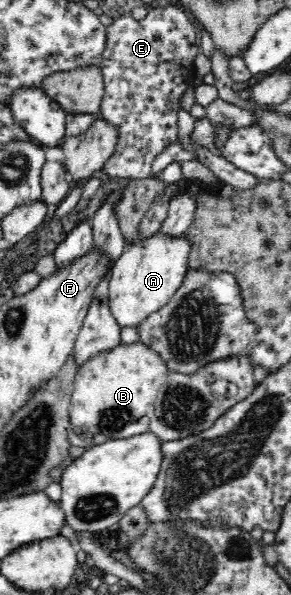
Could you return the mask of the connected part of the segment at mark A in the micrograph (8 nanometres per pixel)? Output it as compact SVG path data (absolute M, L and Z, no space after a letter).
M159 230L155 234L140 239L137 243L124 249L123 254L114 262L108 278L109 306L111 314L116 318L119 326L136 327L149 314L165 306L176 290L183 284L185 274L189 268L189 252L191 241L187 232L182 235L167 235Z

